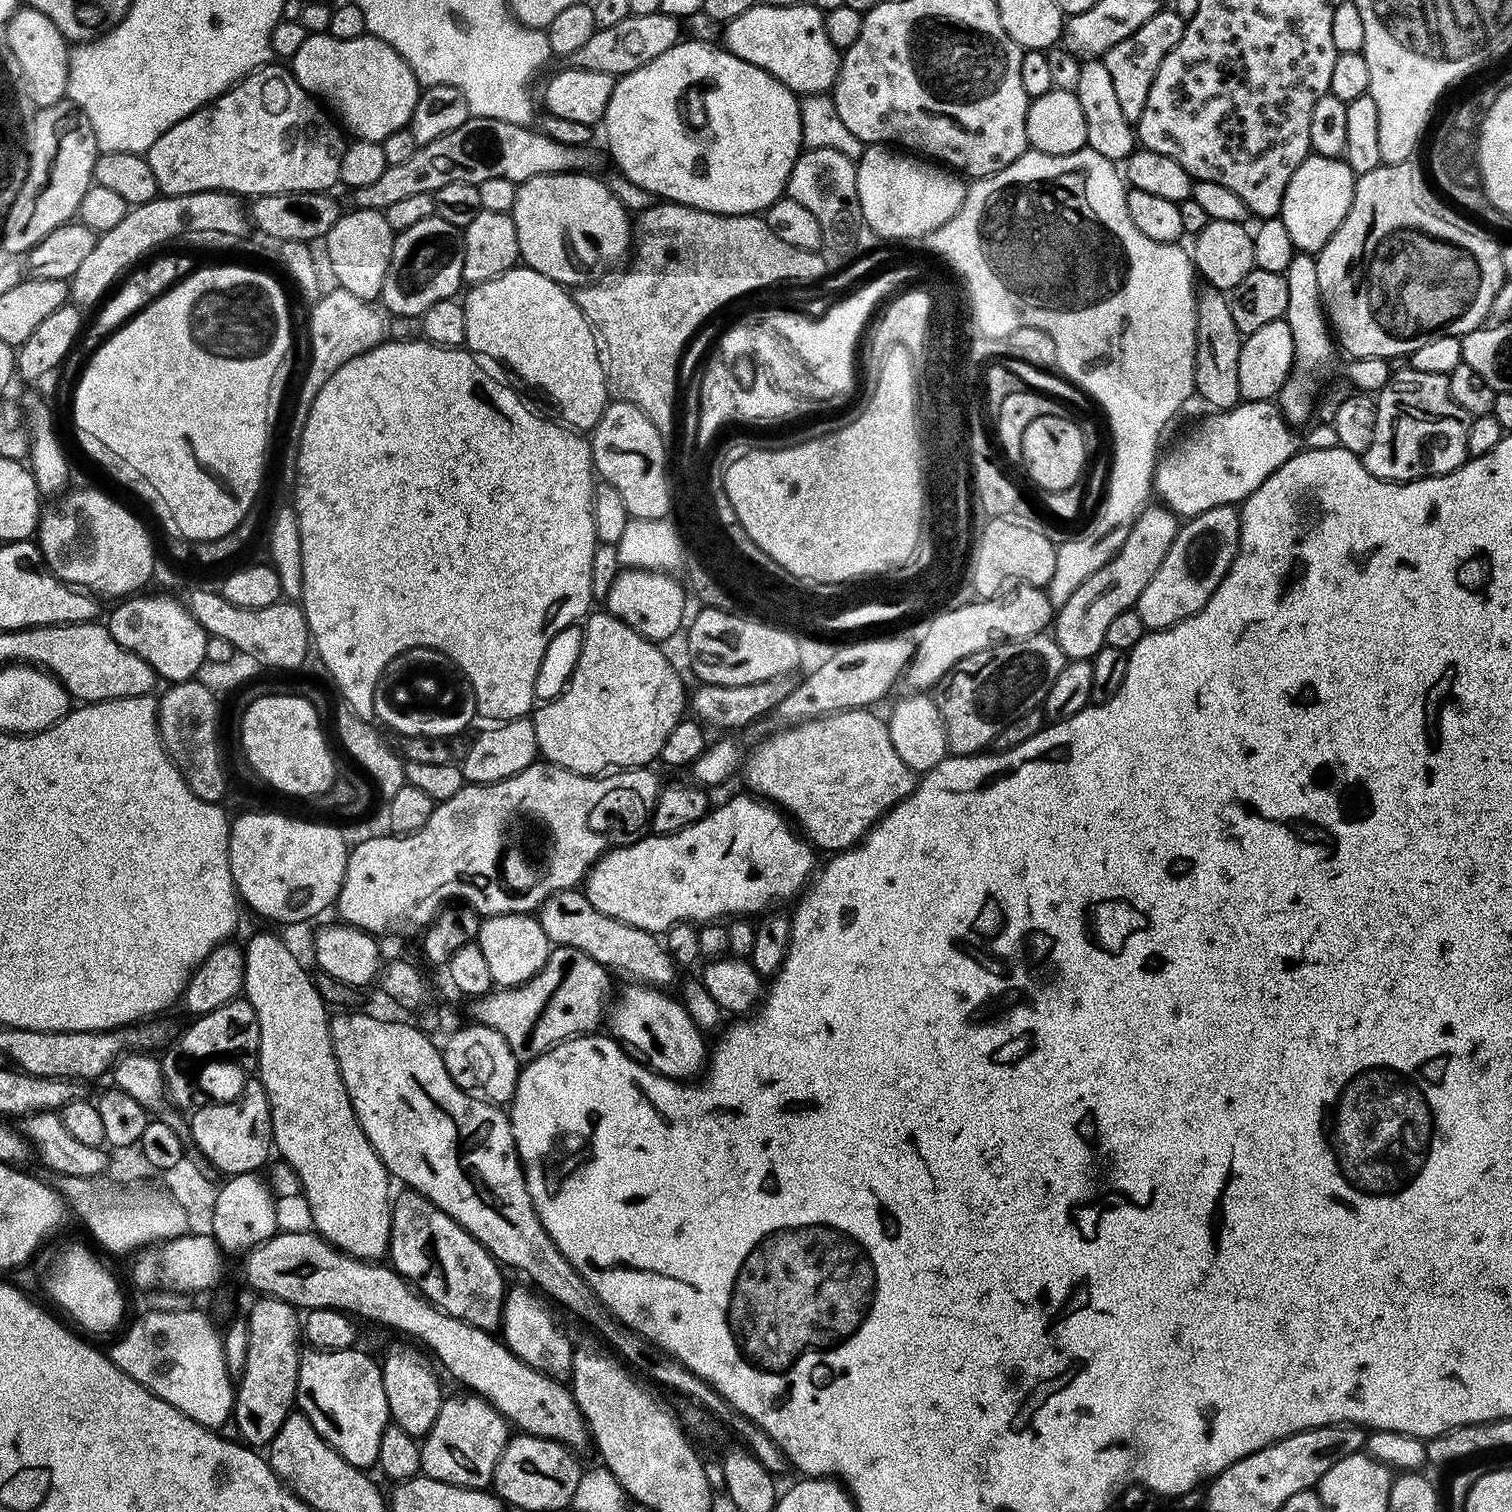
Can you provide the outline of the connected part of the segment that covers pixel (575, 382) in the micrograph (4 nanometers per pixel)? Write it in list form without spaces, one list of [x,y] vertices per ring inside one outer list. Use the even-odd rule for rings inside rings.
[[[527,266],[507,268],[501,276],[471,285],[467,290],[468,293],[463,293],[462,303],[466,314],[466,338],[471,340],[472,348],[487,350],[511,361],[527,376],[533,389],[545,388],[556,399],[565,425],[576,430],[595,428],[610,403],[610,389],[598,337],[577,306],[573,293],[565,285]]]

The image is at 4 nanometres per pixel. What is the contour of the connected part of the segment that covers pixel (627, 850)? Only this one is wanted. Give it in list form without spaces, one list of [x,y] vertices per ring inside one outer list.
[[[747,795],[736,796],[717,808],[715,805],[708,815],[680,832],[672,832],[669,836],[648,834],[605,852],[593,864],[582,885],[590,905],[632,927],[664,934],[680,921],[716,922],[724,918],[720,916],[740,918],[752,914],[748,912],[760,914],[773,907],[775,896],[789,901],[799,897],[817,867],[817,853],[793,827],[787,815],[781,814],[771,803],[755,795]]]

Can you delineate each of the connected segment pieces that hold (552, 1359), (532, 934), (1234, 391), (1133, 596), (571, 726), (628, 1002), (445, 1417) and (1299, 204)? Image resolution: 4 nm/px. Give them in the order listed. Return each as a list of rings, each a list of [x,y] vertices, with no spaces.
[[[509,1287],[507,1289],[502,1323],[503,1343],[507,1344],[508,1349],[518,1359],[524,1360],[543,1376],[549,1376],[550,1379],[561,1382],[567,1381],[572,1374],[574,1344],[568,1341],[567,1334],[556,1325],[556,1320],[548,1309],[549,1301],[543,1295],[533,1291],[531,1287],[528,1288]]]
[[[523,912],[483,917],[474,940],[486,957],[486,966],[490,966],[493,985],[502,988],[513,988],[534,978],[534,974],[542,970],[550,951],[549,940],[539,919]]]
[[[1204,288],[1196,298],[1196,391],[1212,410],[1227,410],[1241,403],[1238,390],[1238,354],[1242,337],[1230,315],[1227,295],[1221,289]]]
[[[1145,507],[1140,517],[1134,522],[1126,542],[1122,542],[1116,551],[1116,557],[1102,570],[1094,570],[1086,582],[1070,594],[1070,598],[1058,608],[1058,624],[1060,620],[1060,634],[1058,641],[1069,661],[1087,660],[1098,653],[1106,644],[1106,630],[1110,622],[1122,612],[1135,609],[1142,590],[1146,590],[1146,582],[1154,578],[1162,558],[1166,558],[1166,550],[1175,540],[1178,529],[1178,517],[1171,508]]]
[[[607,610],[595,612],[583,621],[581,654],[563,692],[555,699],[541,703],[531,717],[539,755],[547,763],[582,776],[651,765],[651,760],[661,755],[670,732],[686,712],[684,684],[675,666],[664,657],[660,649],[663,647],[635,632],[627,622],[620,621]]]
[[[641,982],[628,983],[630,984],[621,990],[616,1005],[615,1000],[611,1005],[606,1020],[606,1024],[612,1027],[611,1035],[621,1045],[629,1049],[632,1047],[631,1051],[660,1076],[681,1082],[699,1077],[705,1071],[710,1048],[707,1043],[704,1045],[705,1033],[690,1018],[683,1003],[677,997],[675,1000],[674,997],[667,996],[668,992],[659,987]]]
[[[475,1394],[464,1395],[468,1396],[458,1396],[456,1398],[452,1398],[452,1396],[447,1397],[443,1402],[442,1407],[439,1408],[439,1414],[438,1417],[435,1418],[434,1426],[432,1426],[427,1435],[423,1437],[420,1444],[420,1469],[421,1473],[431,1478],[431,1480],[446,1482],[448,1485],[458,1485],[460,1488],[478,1488],[482,1490],[491,1485],[494,1466],[497,1465],[498,1458],[501,1457],[502,1450],[505,1449],[510,1439],[510,1425],[508,1421],[504,1419],[504,1416],[501,1415],[501,1413],[497,1411],[495,1407],[489,1404],[487,1400],[484,1400]]]
[[[1310,154],[1302,166],[1294,170],[1294,178],[1290,178],[1290,186],[1286,186],[1286,194],[1282,198],[1278,219],[1286,226],[1290,242],[1297,253],[1319,254],[1322,246],[1330,242],[1334,230],[1342,226],[1350,210],[1356,177],[1357,173],[1352,171],[1348,161],[1335,156]]]

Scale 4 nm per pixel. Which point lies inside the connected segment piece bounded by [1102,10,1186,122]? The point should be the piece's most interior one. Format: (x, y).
(1132, 64)

